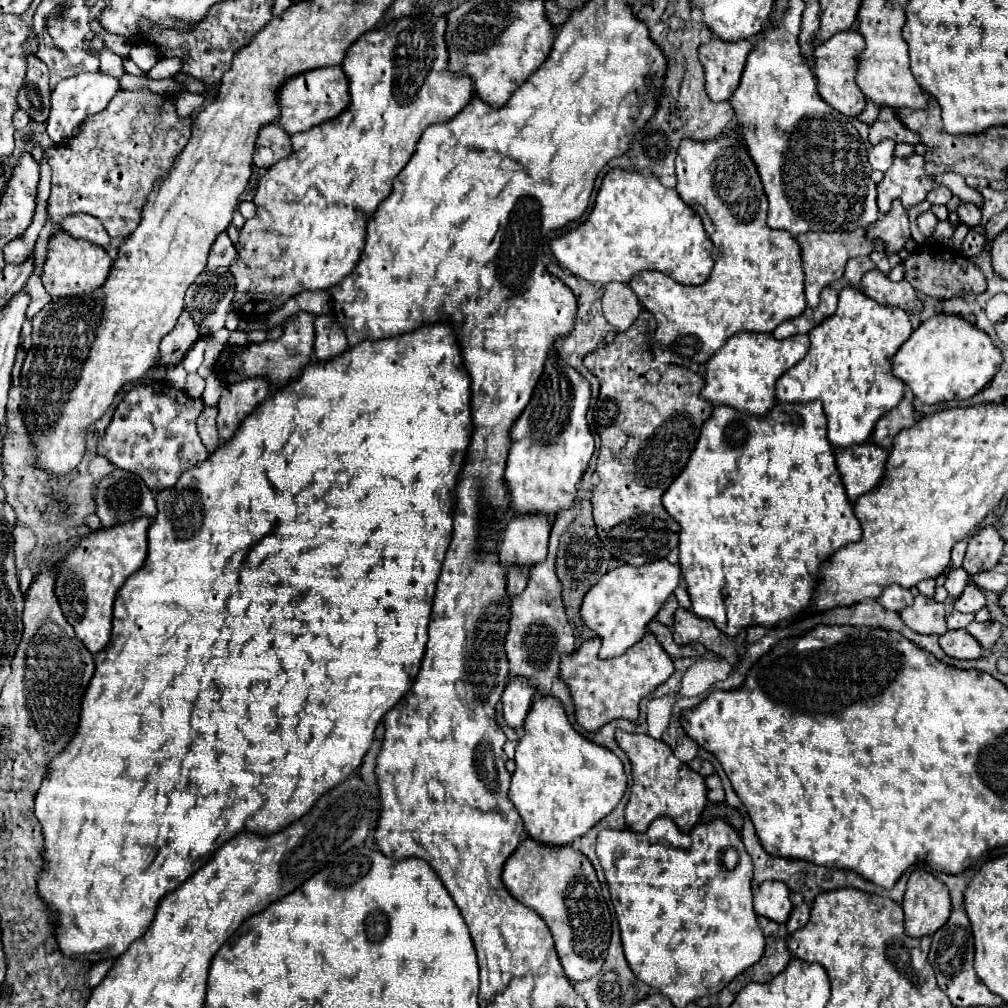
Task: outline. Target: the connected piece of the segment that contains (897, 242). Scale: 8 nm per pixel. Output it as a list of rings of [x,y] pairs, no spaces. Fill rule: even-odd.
[[[899,200],[893,202],[893,208],[889,214],[881,216],[877,224],[867,228],[867,236],[871,240],[883,240],[889,256],[899,254],[905,248],[905,242],[911,240],[911,230],[909,230],[907,210],[901,206]]]

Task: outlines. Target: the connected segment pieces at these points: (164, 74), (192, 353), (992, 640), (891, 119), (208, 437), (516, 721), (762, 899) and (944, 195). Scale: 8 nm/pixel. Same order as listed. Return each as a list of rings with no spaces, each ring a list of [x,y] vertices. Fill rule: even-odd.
[[[161,58],[149,72],[145,72],[145,78],[149,80],[173,78],[177,72],[181,72],[181,62],[177,58]]]
[[[203,336],[203,338],[199,338],[193,346],[191,346],[191,350],[185,354],[185,358],[183,358],[183,368],[187,370],[187,372],[195,372],[199,366],[201,366],[201,362],[203,362],[203,354],[205,354],[205,348],[207,348],[207,344],[211,342],[211,338],[209,336]]]
[[[973,622],[973,624],[969,624],[969,628],[967,628],[967,632],[985,648],[985,650],[991,650],[995,644],[997,644],[997,640],[1001,638],[1001,630],[1003,630],[1003,626],[999,624],[999,622],[983,622],[983,624],[979,624],[979,622]]]
[[[881,108],[879,118],[869,128],[869,142],[871,144],[879,144],[885,138],[891,138],[895,142],[913,144],[913,146],[921,142],[921,138],[913,130],[909,130],[909,128],[905,128],[905,124],[901,124],[901,120],[897,118],[895,110]]]
[[[205,406],[203,412],[201,412],[201,416],[197,418],[199,436],[201,436],[201,440],[203,440],[203,444],[205,444],[205,448],[209,452],[213,452],[217,448],[217,444],[221,444],[215,418],[217,418],[217,408],[215,406]]]
[[[513,678],[503,696],[501,696],[501,702],[503,702],[503,716],[505,716],[505,722],[521,732],[523,728],[523,722],[525,722],[525,716],[531,708],[531,702],[537,694],[537,688],[533,688],[533,684],[529,684],[527,680],[523,678]]]
[[[781,882],[761,884],[753,902],[755,902],[755,912],[759,916],[765,916],[777,924],[787,922],[793,910],[793,902],[789,900],[789,888]]]
[[[941,186],[941,188],[933,188],[929,194],[927,194],[927,200],[931,202],[931,204],[947,204],[949,200],[951,200],[951,190],[949,188],[945,188],[945,186]]]

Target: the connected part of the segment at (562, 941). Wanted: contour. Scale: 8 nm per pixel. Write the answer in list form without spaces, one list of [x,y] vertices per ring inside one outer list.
[[[525,836],[519,848],[507,858],[501,878],[515,900],[533,908],[545,920],[569,980],[579,982],[595,976],[607,956],[611,940],[611,912],[589,858],[579,850],[573,850],[569,844],[547,846]]]

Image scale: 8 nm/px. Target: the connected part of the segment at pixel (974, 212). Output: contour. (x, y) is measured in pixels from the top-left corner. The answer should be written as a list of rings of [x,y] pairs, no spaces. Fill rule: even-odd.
[[[961,204],[957,208],[957,214],[959,214],[959,220],[967,226],[981,224],[981,210],[975,204]]]

